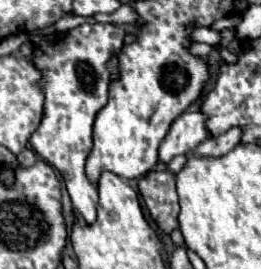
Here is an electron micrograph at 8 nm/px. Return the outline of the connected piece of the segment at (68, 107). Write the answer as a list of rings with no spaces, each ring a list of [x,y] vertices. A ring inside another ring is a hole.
[[[81,24],[77,28],[67,30],[61,38],[57,38],[55,42],[41,42],[35,48],[41,50],[39,56],[33,58],[33,64],[43,72],[43,78],[39,82],[39,88],[45,96],[45,110],[43,110],[43,120],[39,124],[39,130],[31,136],[31,146],[33,150],[53,168],[57,168],[65,180],[65,186],[69,190],[71,202],[73,202],[73,210],[87,222],[91,224],[95,220],[95,206],[97,206],[97,188],[93,186],[93,182],[87,178],[85,172],[85,160],[87,160],[87,152],[91,150],[91,128],[93,128],[93,120],[95,114],[107,104],[109,98],[109,62],[113,56],[117,56],[117,52],[121,52],[123,48],[123,38],[125,38],[125,30],[117,24]]]

